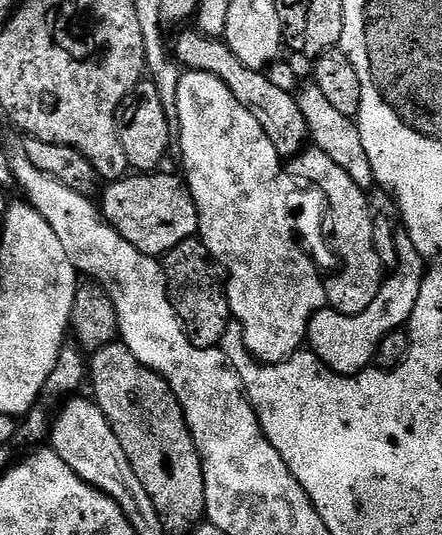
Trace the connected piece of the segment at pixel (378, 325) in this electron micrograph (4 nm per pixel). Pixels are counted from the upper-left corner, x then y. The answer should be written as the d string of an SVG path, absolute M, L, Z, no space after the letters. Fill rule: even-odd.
M405 231L396 232L395 245L399 265L383 280L380 295L372 299L372 307L368 307L368 311L349 317L327 307L312 315L306 332L309 352L315 353L334 373L361 374L365 370L362 368L373 362L383 339L390 333L401 330L409 322L416 307L416 299L420 299L420 287L426 274L426 265L420 251L416 251L416 243L412 243Z

